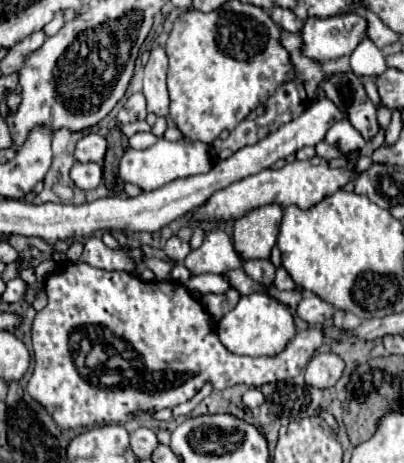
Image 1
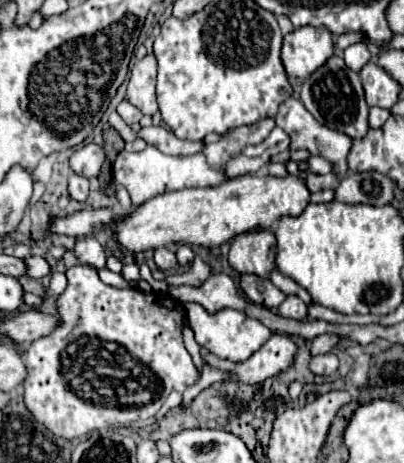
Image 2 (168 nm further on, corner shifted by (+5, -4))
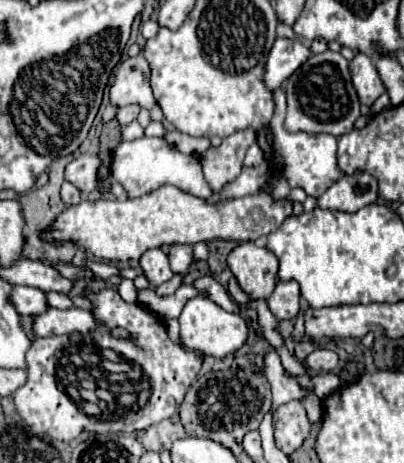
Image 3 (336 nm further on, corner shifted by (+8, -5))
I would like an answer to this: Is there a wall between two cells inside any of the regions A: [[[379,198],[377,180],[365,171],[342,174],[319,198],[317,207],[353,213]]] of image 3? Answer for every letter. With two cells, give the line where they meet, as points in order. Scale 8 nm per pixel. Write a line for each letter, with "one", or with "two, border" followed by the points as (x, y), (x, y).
A: one

